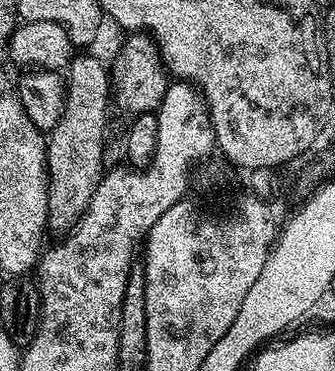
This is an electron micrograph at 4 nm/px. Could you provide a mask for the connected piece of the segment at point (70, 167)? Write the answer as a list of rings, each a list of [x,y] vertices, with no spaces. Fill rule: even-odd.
[[[73,56],[66,70],[62,119],[47,134],[45,167],[48,170],[49,230],[71,230],[86,211],[94,191],[103,177],[104,132],[108,129],[110,109],[110,69],[96,57]]]

